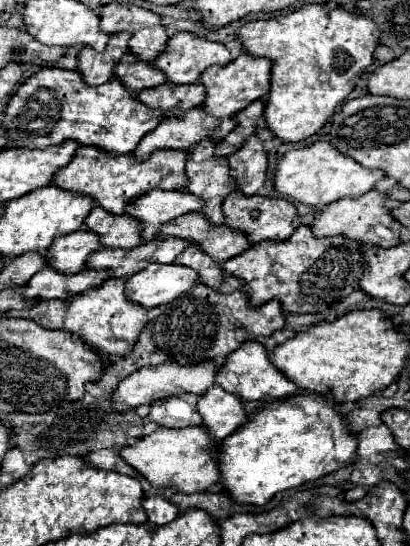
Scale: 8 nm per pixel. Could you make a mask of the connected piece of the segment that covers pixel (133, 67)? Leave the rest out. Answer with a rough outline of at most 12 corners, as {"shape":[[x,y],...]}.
{"shape":[[131,52],[113,70],[131,92],[165,84],[165,76]]}

